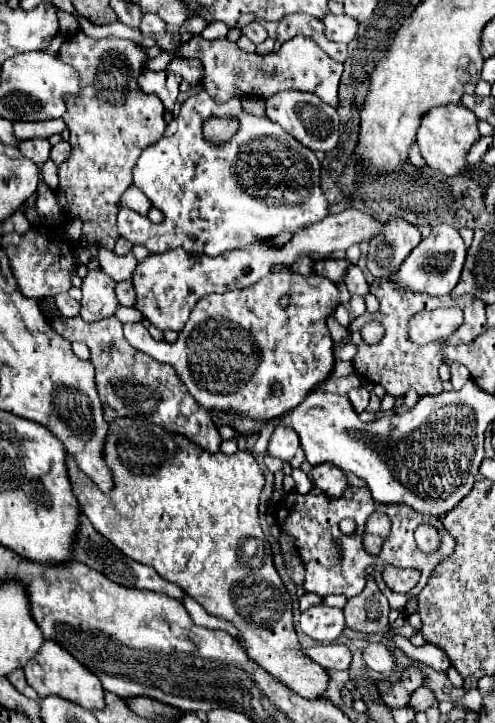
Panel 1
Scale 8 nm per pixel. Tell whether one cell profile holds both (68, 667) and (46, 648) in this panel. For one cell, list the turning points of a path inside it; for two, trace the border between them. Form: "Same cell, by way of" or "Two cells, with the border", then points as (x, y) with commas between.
Same cell, by way of (60, 660)

